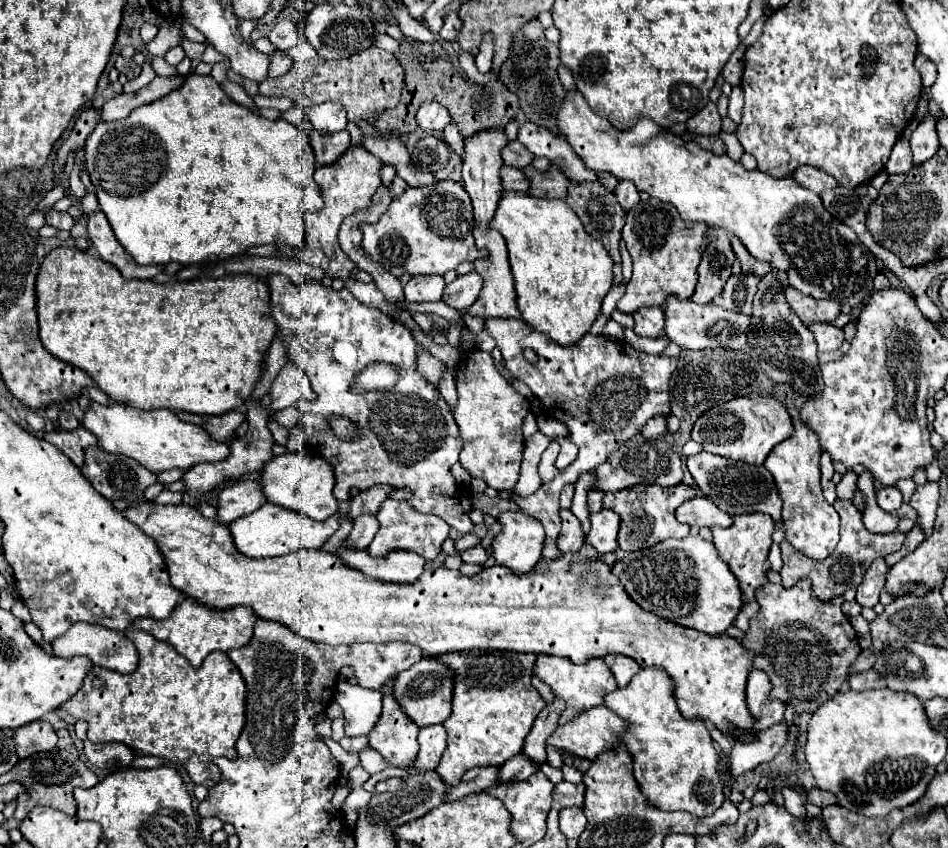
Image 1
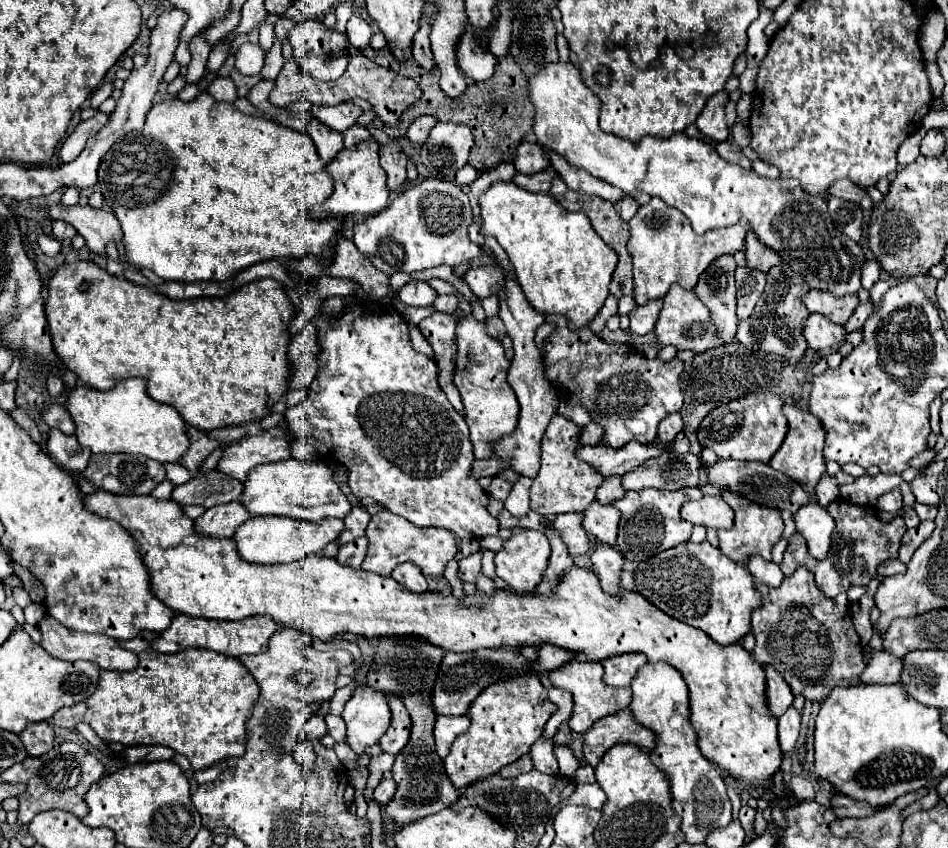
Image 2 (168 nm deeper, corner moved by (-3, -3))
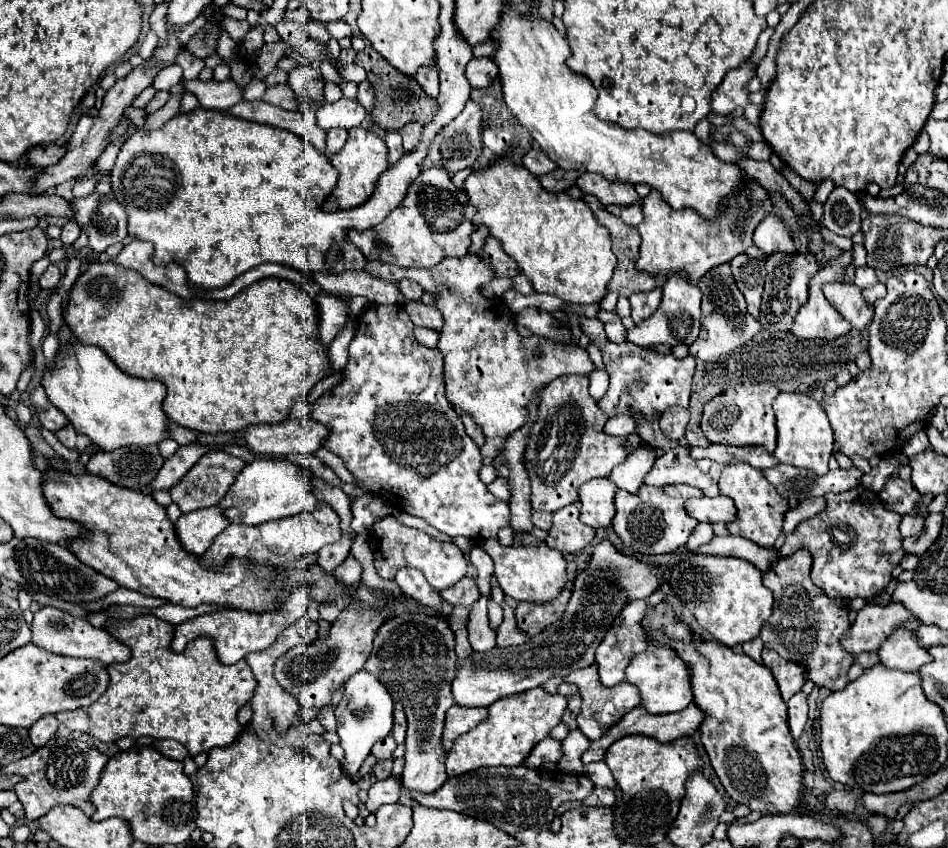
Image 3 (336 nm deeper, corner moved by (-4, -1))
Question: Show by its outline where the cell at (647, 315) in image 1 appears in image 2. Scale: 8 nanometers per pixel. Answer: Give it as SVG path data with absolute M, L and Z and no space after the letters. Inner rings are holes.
M661 299L659 301L651 301L647 305L641 305L641 307L635 307L631 313L629 313L629 319L631 319L631 331L637 333L637 335L647 335L655 329L655 323L659 319L659 311L661 311Z

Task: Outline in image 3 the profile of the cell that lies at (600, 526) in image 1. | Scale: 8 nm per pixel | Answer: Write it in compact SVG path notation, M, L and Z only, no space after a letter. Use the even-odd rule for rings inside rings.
M608 477L584 483L580 487L580 503L582 503L580 521L594 529L610 527L612 517L616 513L614 493L616 485Z

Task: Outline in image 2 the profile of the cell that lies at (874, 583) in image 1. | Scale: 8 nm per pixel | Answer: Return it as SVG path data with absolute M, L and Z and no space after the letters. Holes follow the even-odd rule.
M893 559L893 561L887 561L887 563L881 563L879 565L879 571L877 575L881 577L889 577L889 575L897 575L897 573L903 573L907 567L899 561L899 559Z

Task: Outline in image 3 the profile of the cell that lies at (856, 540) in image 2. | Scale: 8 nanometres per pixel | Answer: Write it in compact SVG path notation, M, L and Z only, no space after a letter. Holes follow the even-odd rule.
M864 485L844 493L826 493L826 509L816 517L802 521L784 541L780 553L792 555L798 549L812 553L812 581L830 599L852 599L852 597L874 597L886 589L892 581L892 569L906 555L902 549L902 535L898 525L902 517L888 513L880 505L878 493Z

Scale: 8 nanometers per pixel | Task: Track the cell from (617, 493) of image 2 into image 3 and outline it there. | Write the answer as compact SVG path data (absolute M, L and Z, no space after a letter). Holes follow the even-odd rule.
M636 449L636 453L630 453L626 457L626 461L612 471L610 477L620 489L636 493L640 489L640 485L644 483L644 477L648 475L648 471L656 463L656 459L658 457L652 457L652 453L648 453L648 449Z

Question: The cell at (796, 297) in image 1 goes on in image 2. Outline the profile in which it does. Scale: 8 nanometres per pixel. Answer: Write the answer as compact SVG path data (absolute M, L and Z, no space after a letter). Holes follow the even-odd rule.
M809 291L803 297L803 303L809 309L809 313L821 313L833 323L843 325L851 317L855 307L859 305L859 299L857 297L833 297L827 291Z

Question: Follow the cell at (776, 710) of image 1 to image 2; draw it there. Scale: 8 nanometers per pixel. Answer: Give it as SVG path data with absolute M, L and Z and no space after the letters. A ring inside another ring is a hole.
M771 665L765 667L765 675L767 675L767 689L765 689L767 707L773 713L773 717L781 717L783 711L787 711L787 707L791 707L793 693L791 693L789 685L783 681L783 677Z

